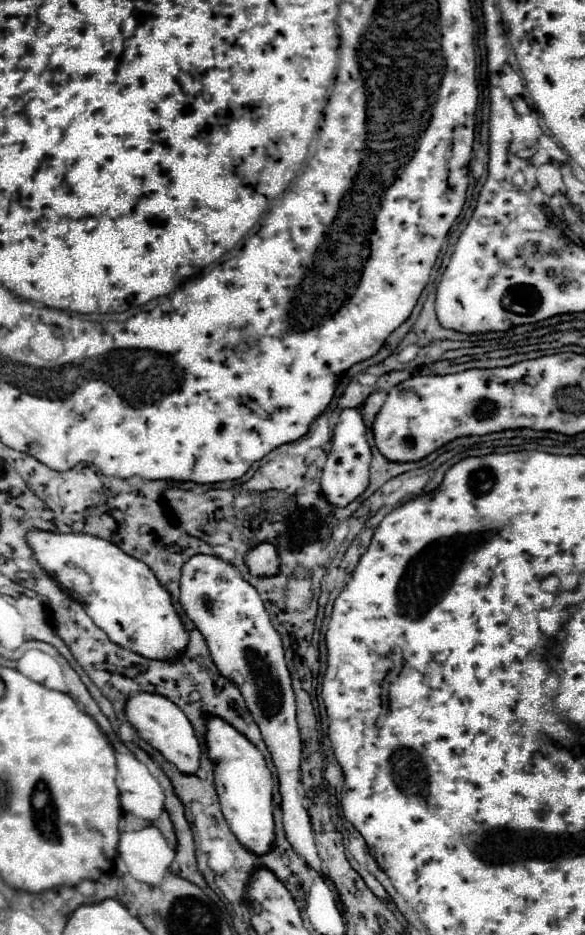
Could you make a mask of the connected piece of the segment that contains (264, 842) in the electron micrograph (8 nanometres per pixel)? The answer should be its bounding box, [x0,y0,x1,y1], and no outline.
[207,718,275,854]

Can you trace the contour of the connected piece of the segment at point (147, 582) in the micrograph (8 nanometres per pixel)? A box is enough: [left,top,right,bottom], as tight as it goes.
[27,530,189,660]

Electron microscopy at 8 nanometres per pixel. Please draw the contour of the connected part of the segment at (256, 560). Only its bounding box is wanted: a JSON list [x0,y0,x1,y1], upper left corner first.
[245,544,279,576]

